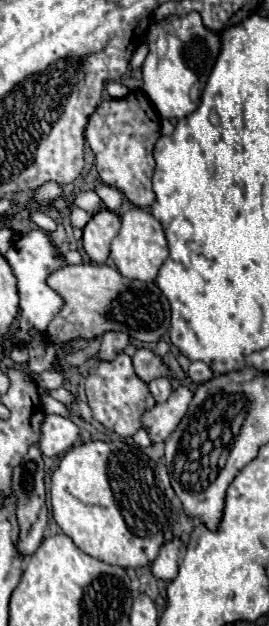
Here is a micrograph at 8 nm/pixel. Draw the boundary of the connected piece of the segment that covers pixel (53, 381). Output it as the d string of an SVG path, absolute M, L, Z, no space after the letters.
M42 372L38 384L44 390L56 390L56 388L62 386L62 382L64 382L64 378L62 378L60 372Z

